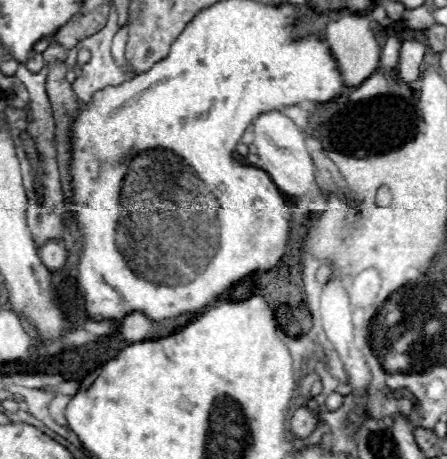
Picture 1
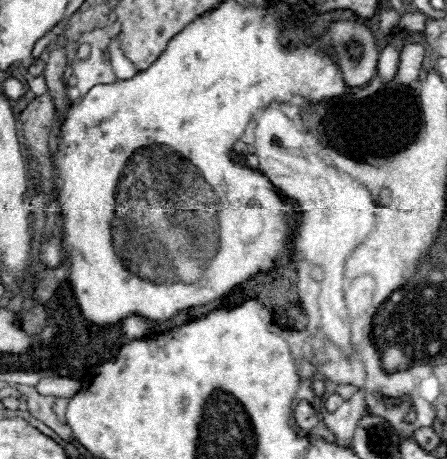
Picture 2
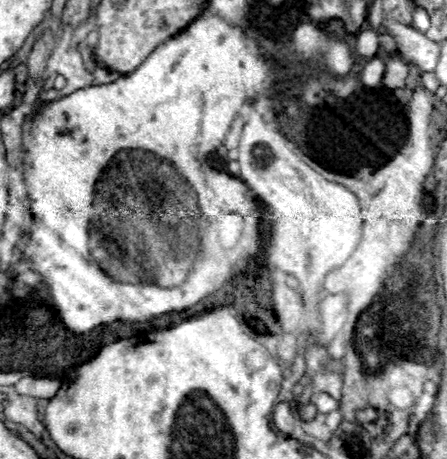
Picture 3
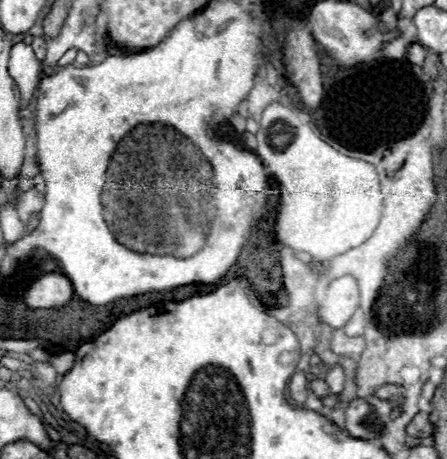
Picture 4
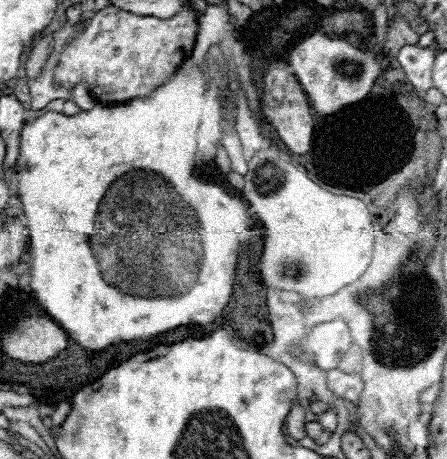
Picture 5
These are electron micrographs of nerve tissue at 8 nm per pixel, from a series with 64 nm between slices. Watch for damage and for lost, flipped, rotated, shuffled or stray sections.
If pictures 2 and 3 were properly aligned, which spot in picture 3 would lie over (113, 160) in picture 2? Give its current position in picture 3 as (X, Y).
(96, 164)

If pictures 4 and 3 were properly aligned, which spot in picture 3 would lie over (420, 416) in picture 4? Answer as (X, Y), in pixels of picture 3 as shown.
(406, 439)

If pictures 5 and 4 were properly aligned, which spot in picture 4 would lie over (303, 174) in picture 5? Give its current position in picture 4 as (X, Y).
(315, 135)

